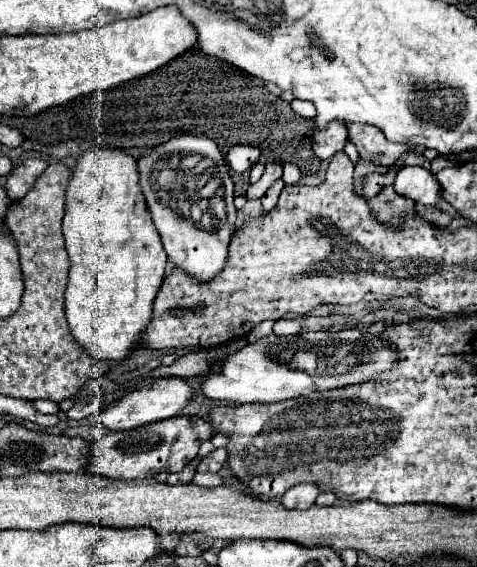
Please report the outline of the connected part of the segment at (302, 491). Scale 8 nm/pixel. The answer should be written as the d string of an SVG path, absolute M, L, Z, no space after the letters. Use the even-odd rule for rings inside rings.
M301 483L301 485L291 487L283 495L281 503L287 509L309 509L309 507L315 505L315 499L317 499L319 493L321 493L321 489L317 485L313 485L313 483Z

